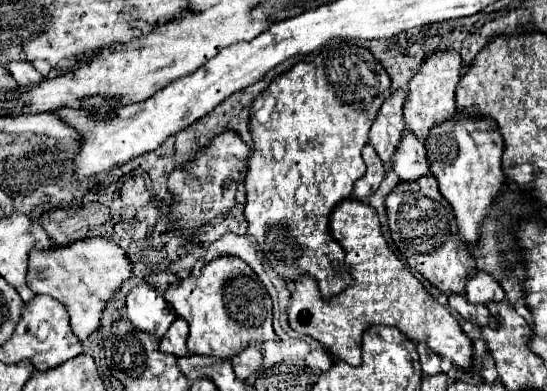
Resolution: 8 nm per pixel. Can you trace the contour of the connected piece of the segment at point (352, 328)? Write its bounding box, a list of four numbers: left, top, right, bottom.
[288,196,470,366]

